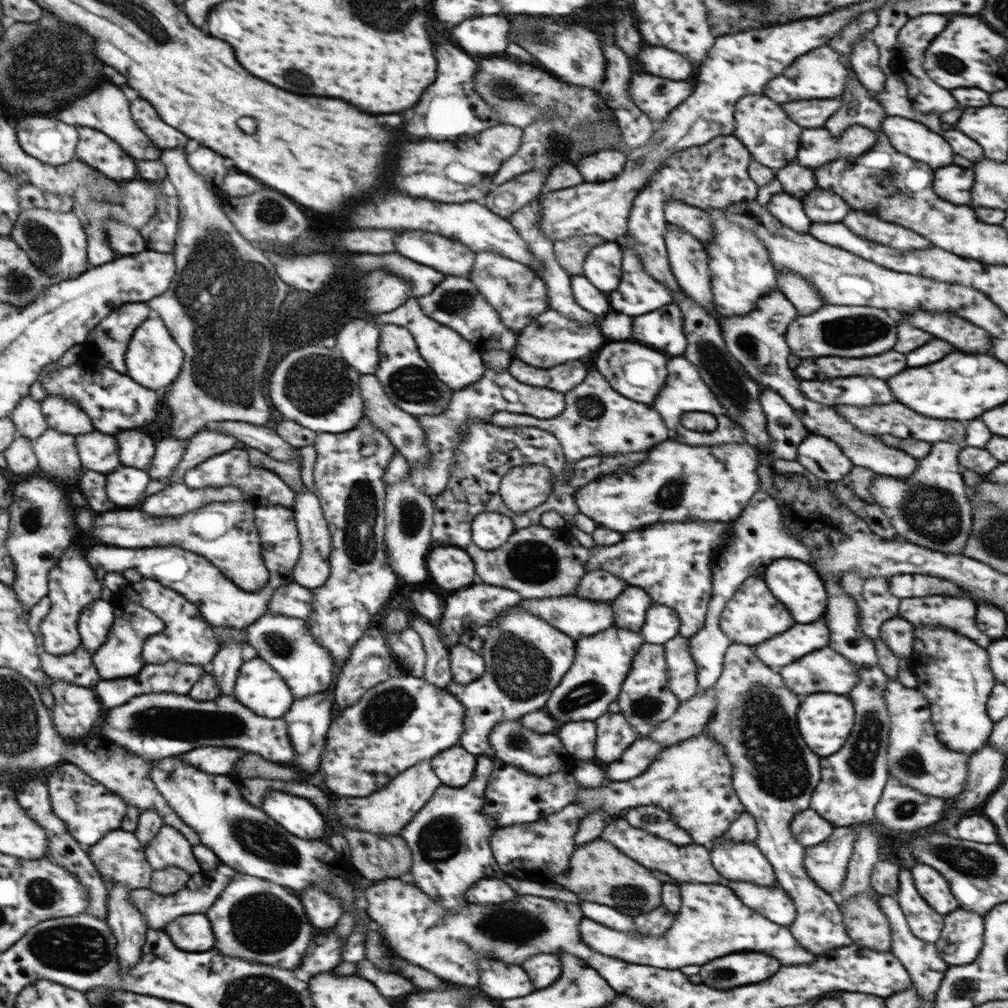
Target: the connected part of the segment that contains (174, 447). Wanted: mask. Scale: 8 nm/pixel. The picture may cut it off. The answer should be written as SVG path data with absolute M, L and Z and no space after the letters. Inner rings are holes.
M166 438L158 442L158 458L153 459L153 464L148 468L149 475L158 482L168 482L172 479L174 470L178 468L184 452L186 452L188 440L176 440Z

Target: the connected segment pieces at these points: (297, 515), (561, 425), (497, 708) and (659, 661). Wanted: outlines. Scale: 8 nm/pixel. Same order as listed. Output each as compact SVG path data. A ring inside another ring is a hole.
M302 486L302 493L297 494L296 503L293 507L293 514L296 521L296 526L299 532L301 542L301 553L294 566L294 582L300 584L307 589L321 588L326 584L328 576L330 576L330 552L332 552L332 535L326 523L326 517L323 515L323 510L319 499L315 494L310 492L306 486Z
M596 370L588 372L584 382L574 388L574 392L566 392L566 408L554 420L538 420L526 414L510 414L510 412L494 412L491 424L497 428L528 427L542 428L554 434L562 448L568 464L576 464L582 460L580 456L608 456L608 454L628 454L650 450L652 446L664 442L668 438L668 428L664 426L662 416L647 404L626 399Z
M516 604L514 608L508 608L506 612L500 614L500 632L498 632L498 626L494 626L488 632L480 653L486 663L486 672L483 672L478 680L468 684L458 684L452 680L448 683L447 691L454 694L466 708L466 724L462 731L462 738L458 739L458 746L470 754L488 755L494 759L496 754L494 754L494 748L490 746L492 727L500 721L520 719L528 712L545 708L552 691L574 662L575 641L566 633L540 620L538 616L522 610L520 604Z
M648 642L642 644L634 655L630 672L616 701L624 718L641 736L650 734L661 722L675 714L681 704L680 699L668 687L668 663L665 659L664 645Z

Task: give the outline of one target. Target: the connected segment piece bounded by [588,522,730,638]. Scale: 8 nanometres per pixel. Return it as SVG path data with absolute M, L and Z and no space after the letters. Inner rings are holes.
M730 522L652 524L644 530L625 532L624 540L614 546L592 548L588 570L608 570L629 585L645 590L654 598L654 604L676 610L680 619L679 634L690 638L704 626L712 594L712 568L724 534L730 534Z

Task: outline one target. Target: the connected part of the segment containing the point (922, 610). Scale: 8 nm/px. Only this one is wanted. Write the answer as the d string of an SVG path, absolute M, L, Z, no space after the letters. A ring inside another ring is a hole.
M926 595L917 599L901 599L897 616L913 626L942 626L954 630L982 648L992 642L990 636L976 627L976 604L966 598Z

